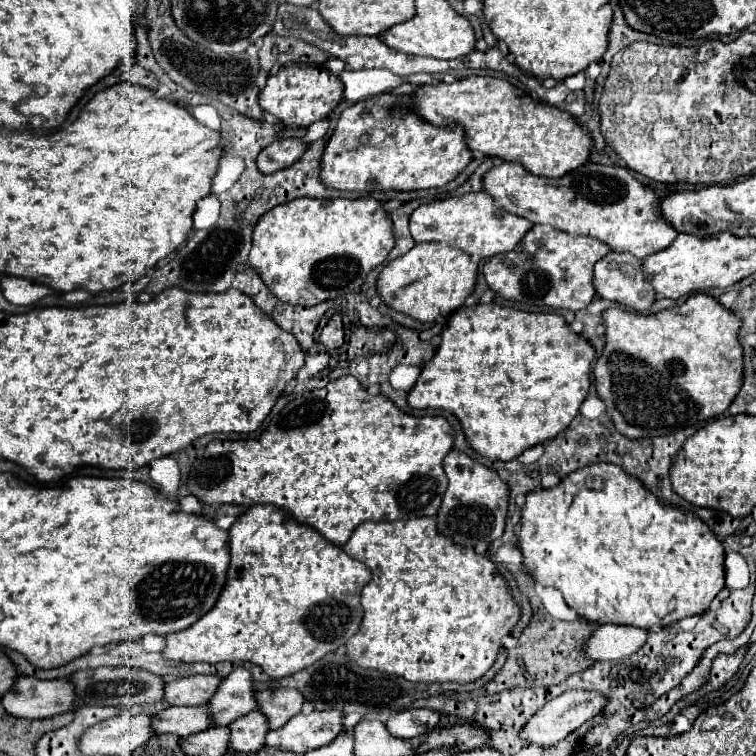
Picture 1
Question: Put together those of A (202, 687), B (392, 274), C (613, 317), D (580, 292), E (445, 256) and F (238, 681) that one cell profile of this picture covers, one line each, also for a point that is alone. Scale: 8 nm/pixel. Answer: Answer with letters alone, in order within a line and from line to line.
A
B E
C
D
F

